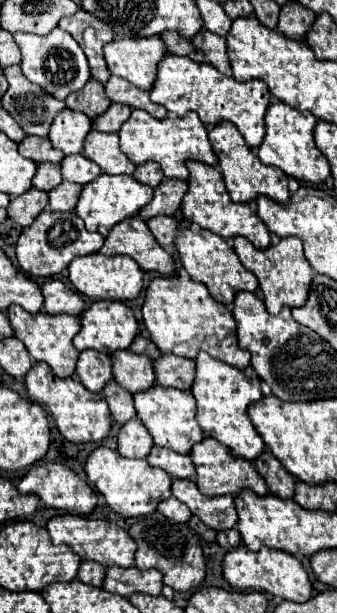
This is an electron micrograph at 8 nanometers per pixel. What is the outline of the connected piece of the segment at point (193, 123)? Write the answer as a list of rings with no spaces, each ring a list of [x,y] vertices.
[[[133,109],[131,117],[119,129],[119,147],[135,165],[141,165],[145,161],[155,161],[161,165],[165,177],[175,177],[175,179],[187,179],[187,167],[185,167],[187,159],[201,161],[207,165],[217,163],[217,157],[207,139],[207,129],[193,111],[187,113],[185,117],[155,119],[147,111]]]

